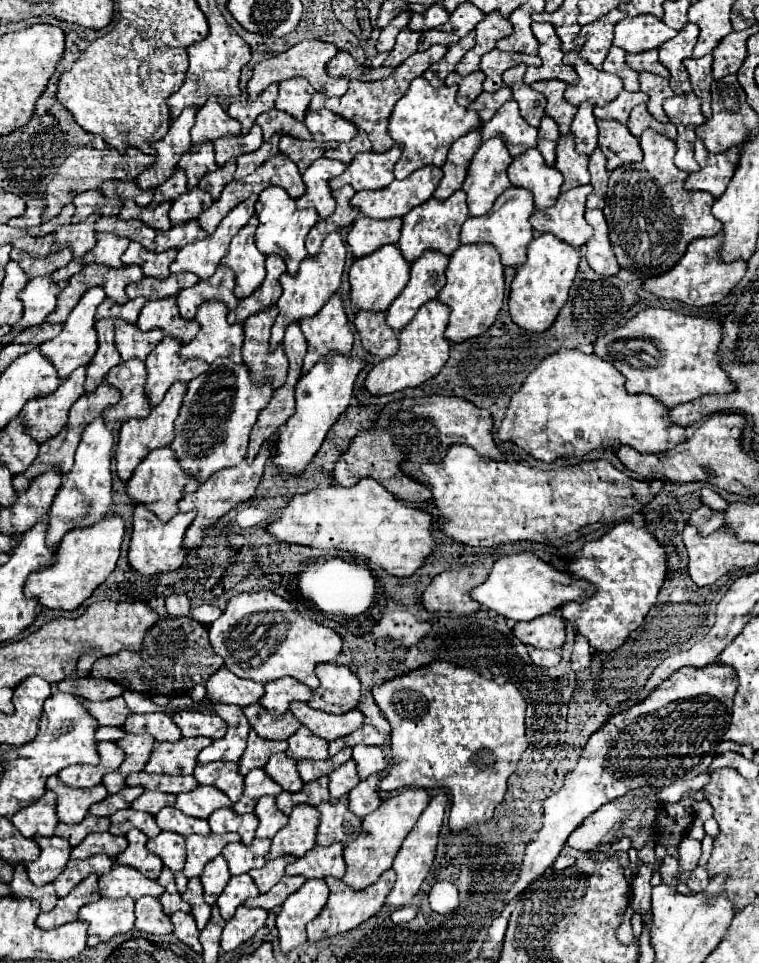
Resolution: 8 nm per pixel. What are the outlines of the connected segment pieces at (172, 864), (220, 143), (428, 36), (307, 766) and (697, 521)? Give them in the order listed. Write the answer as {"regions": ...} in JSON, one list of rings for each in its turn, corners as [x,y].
{"regions":[[[[163,830],[159,836],[155,836],[147,842],[147,848],[149,848],[149,852],[157,854],[163,860],[163,864],[175,874],[177,890],[183,894],[187,888],[187,878],[183,876],[185,838],[171,832],[171,830]]],[[[257,124],[251,128],[251,132],[247,136],[219,138],[215,142],[215,162],[217,162],[217,166],[225,166],[225,162],[229,162],[229,160],[257,150],[261,146],[261,142],[263,142],[263,134]]],[[[429,30],[429,32],[423,32],[423,38],[421,38],[421,50],[427,50],[431,48],[433,44],[443,44],[445,48],[457,44],[459,38],[457,34],[453,32],[445,32],[445,30]]],[[[343,748],[339,754],[335,754],[327,760],[301,760],[301,762],[297,762],[297,768],[299,768],[303,782],[313,782],[321,776],[331,774],[335,768],[339,768],[347,760],[351,760],[351,748]]],[[[701,506],[697,512],[691,514],[691,524],[697,526],[703,534],[711,534],[713,530],[717,530],[725,524],[725,516],[723,516],[723,512],[711,510],[709,506]]]]}

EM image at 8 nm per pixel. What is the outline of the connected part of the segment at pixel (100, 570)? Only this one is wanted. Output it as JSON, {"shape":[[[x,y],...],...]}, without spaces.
{"shape":[[[107,516],[99,524],[67,532],[57,548],[57,558],[45,566],[45,570],[37,570],[37,574],[29,576],[29,582],[25,582],[25,594],[33,594],[33,598],[41,602],[41,608],[77,610],[115,570],[123,536],[125,522],[119,516]]]}

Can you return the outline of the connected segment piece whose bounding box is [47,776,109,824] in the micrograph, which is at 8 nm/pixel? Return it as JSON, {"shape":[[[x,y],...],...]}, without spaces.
{"shape":[[[51,776],[47,780],[47,788],[51,788],[57,794],[57,816],[59,822],[65,824],[79,824],[91,804],[97,804],[109,796],[103,784],[97,784],[93,788],[69,788],[65,786],[57,776]]]}

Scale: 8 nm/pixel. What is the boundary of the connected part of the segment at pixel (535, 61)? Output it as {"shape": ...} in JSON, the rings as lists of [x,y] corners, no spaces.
{"shape":[[[491,50],[489,54],[485,54],[481,58],[481,72],[485,74],[485,84],[483,90],[485,92],[497,92],[503,86],[503,72],[517,66],[517,64],[527,64],[527,66],[539,66],[541,58],[539,56],[527,56],[527,54],[509,54],[509,52],[501,52],[501,50]]]}

